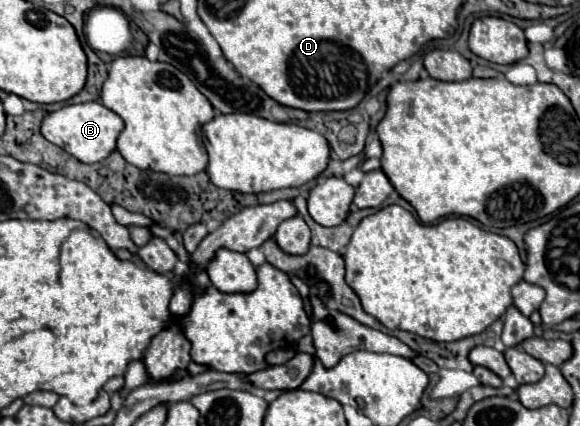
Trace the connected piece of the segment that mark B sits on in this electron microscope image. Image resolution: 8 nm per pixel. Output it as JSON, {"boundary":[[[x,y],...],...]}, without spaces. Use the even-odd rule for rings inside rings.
{"boundary":[[[101,101],[65,105],[59,111],[49,113],[41,123],[43,137],[51,141],[53,145],[65,149],[69,155],[73,155],[81,163],[103,161],[111,151],[115,151],[115,143],[121,131],[123,131],[123,119],[111,109],[107,109]]]}

